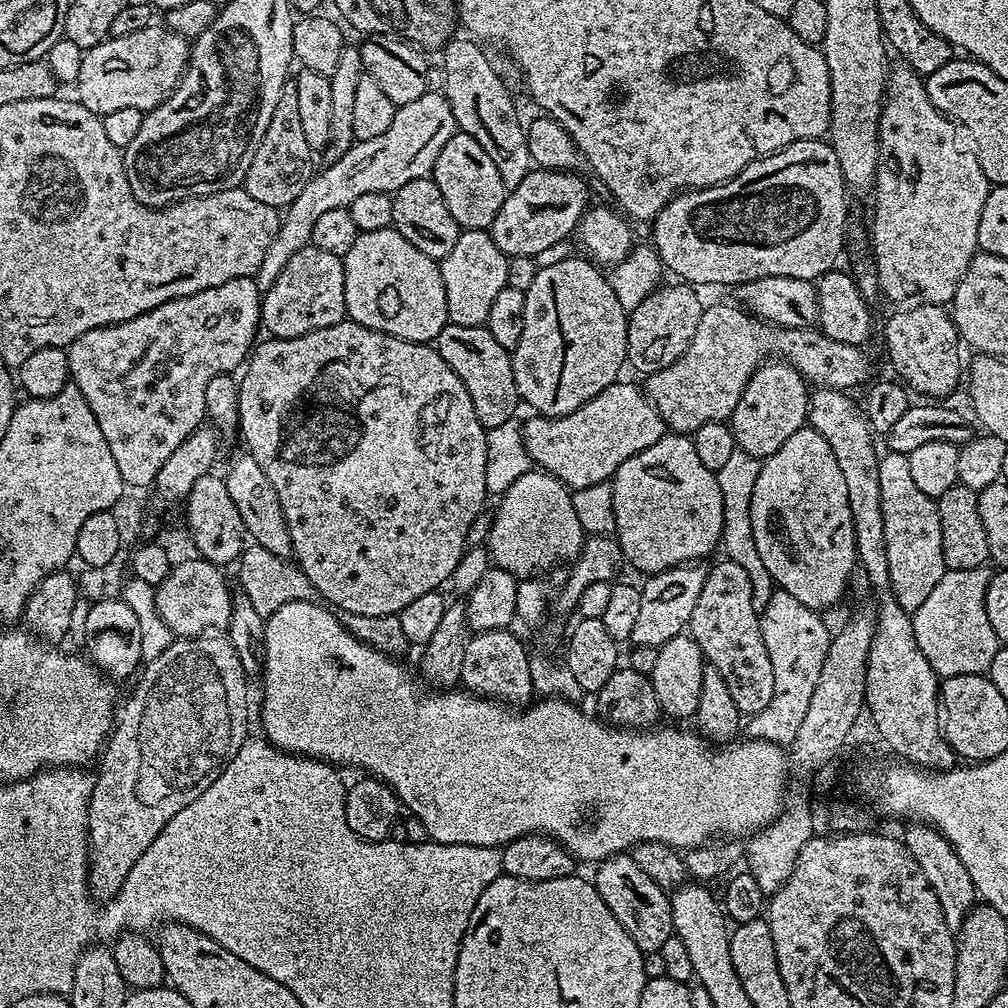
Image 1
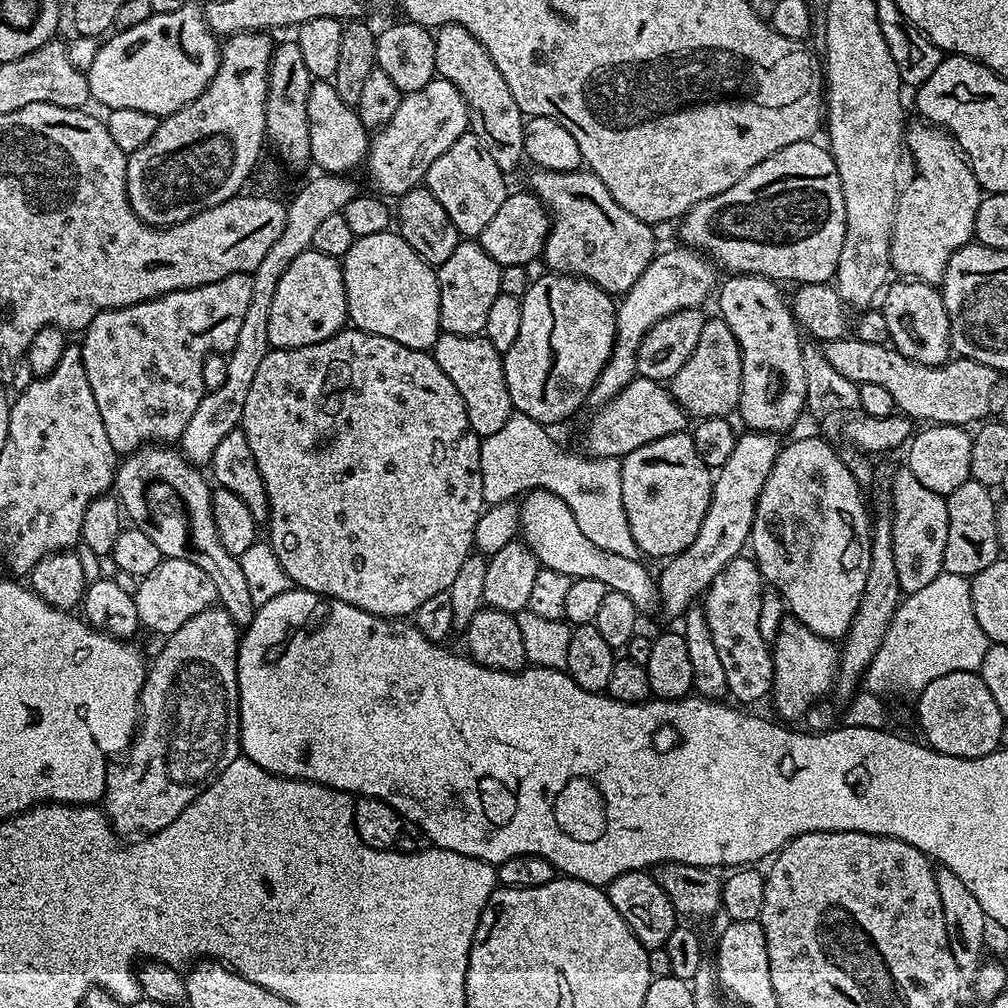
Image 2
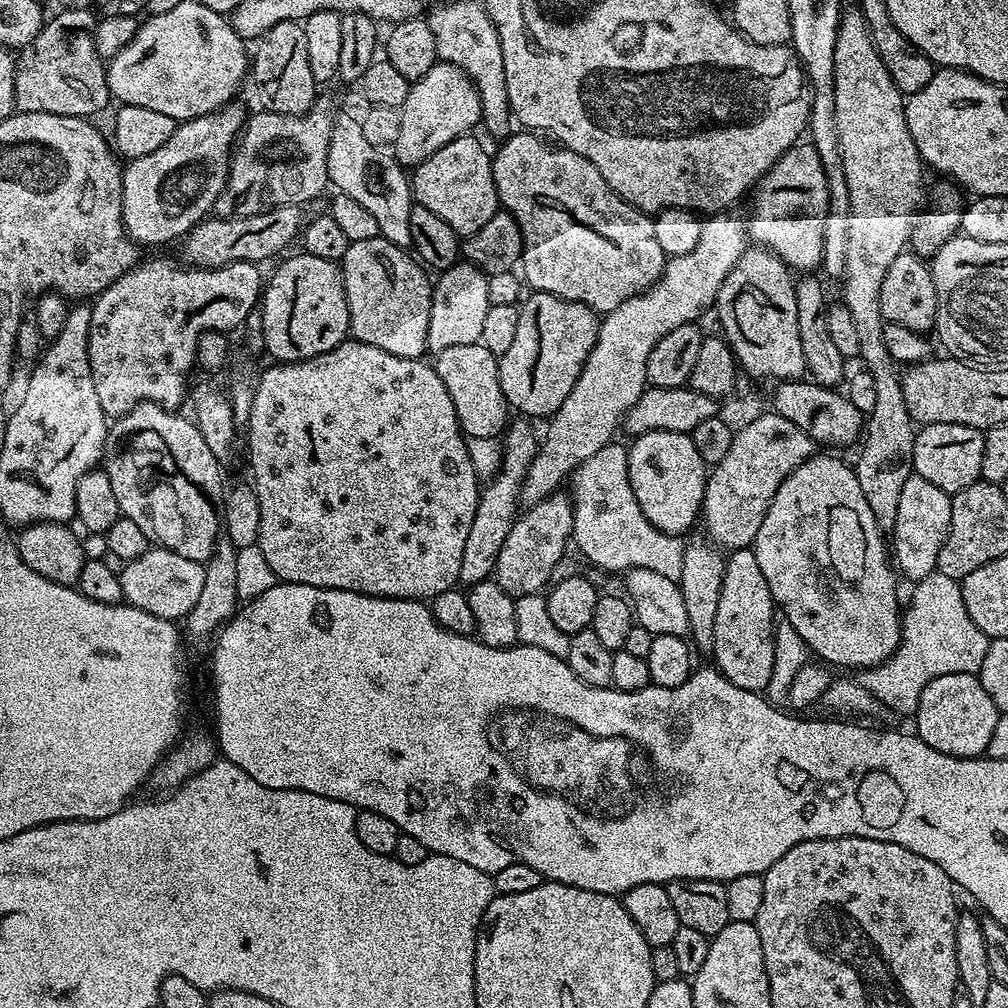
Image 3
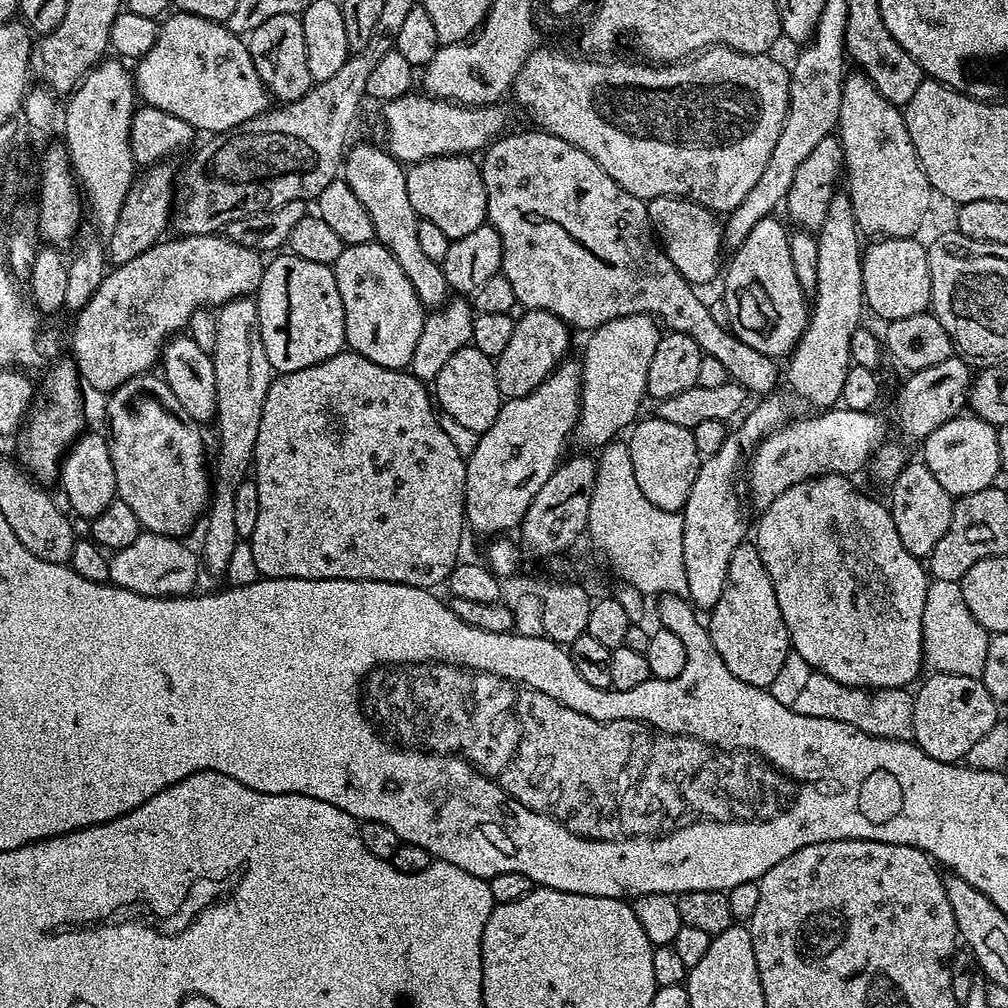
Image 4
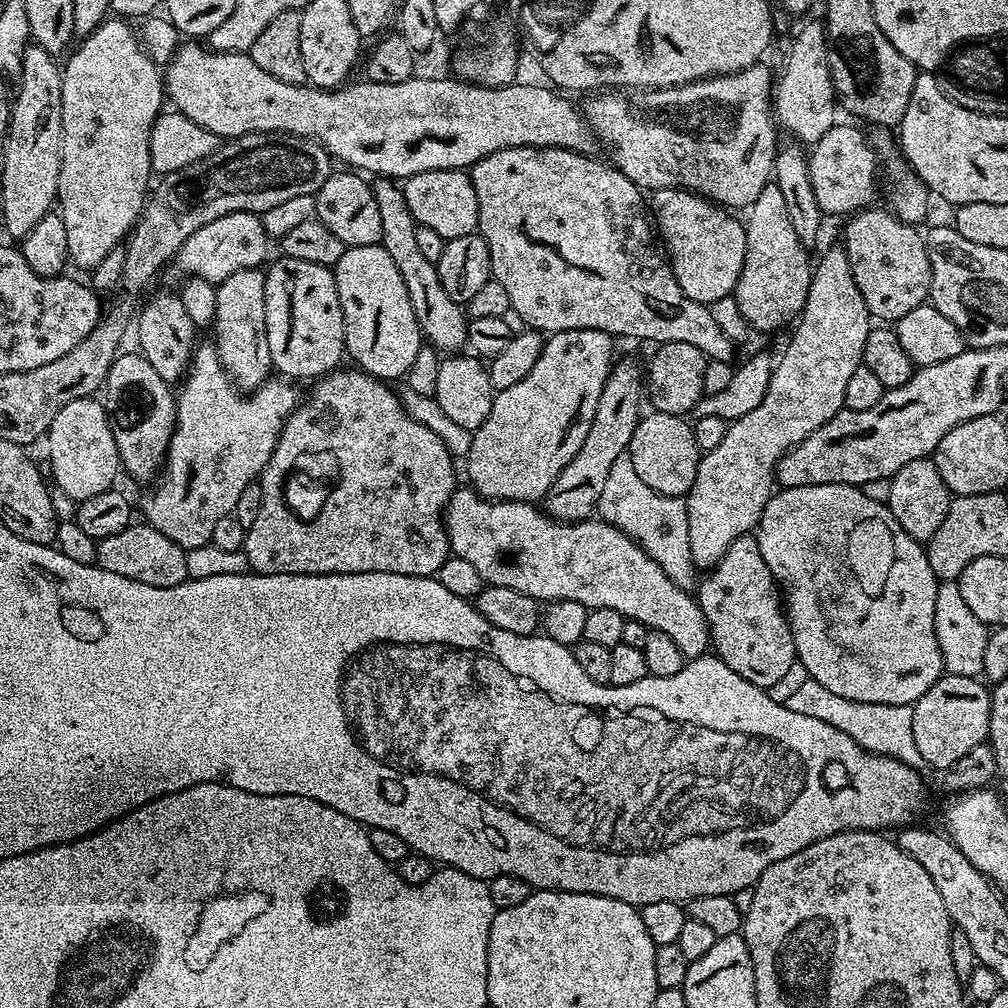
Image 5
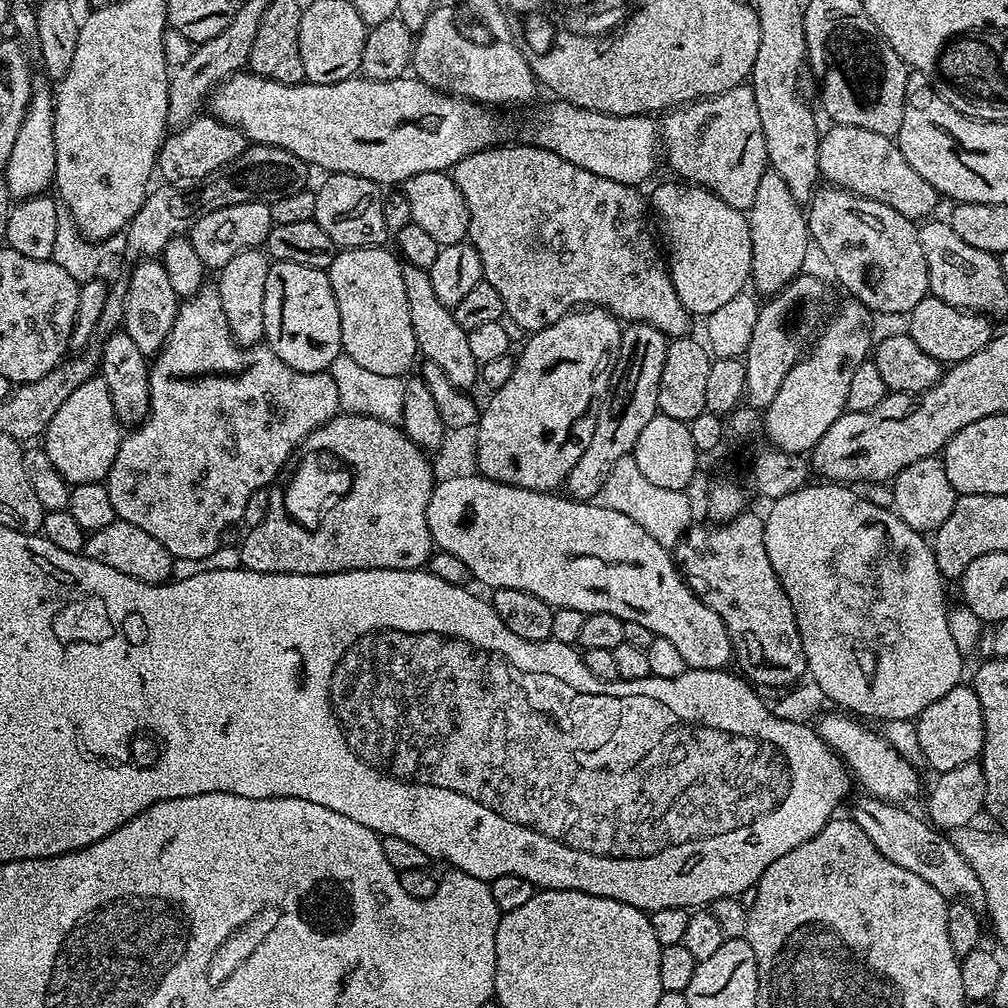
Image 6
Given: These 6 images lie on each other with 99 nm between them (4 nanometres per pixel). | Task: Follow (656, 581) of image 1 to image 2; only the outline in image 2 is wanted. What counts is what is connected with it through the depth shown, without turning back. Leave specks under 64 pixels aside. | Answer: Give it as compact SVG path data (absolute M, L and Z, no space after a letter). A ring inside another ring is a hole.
M748 430L737 435L734 454L730 454L730 458L726 458L726 462L715 473L710 506L702 526L698 528L698 538L690 542L686 551L671 557L660 576L658 572L658 608L661 613L664 611L668 616L683 617L694 601L707 592L710 582L718 578L726 562L749 547L756 503L762 494L762 486L766 486L766 478L770 478L770 470L781 447L781 437L771 432Z

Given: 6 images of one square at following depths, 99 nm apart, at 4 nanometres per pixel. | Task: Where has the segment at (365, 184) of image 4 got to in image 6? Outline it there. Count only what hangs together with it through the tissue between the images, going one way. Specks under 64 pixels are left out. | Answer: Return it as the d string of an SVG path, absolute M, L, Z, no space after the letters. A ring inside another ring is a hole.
M404 264L402 267L402 283L406 286L406 302L410 306L410 326L414 326L414 338L419 355L424 360L434 362L440 367L442 374L454 382L456 388L472 390L478 384L478 365L474 354L470 351L468 332L458 326L452 309L438 302L438 294L430 283L428 269Z

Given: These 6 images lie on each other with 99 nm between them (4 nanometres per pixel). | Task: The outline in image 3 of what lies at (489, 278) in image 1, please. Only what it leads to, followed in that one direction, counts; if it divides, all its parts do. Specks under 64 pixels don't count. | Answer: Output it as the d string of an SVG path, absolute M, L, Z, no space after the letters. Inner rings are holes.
M458 262L443 269L435 277L432 286L432 305L430 306L430 330L426 330L427 351L435 354L449 346L470 346L480 343L482 325L486 310L490 310L490 294L486 282L488 276L473 264Z

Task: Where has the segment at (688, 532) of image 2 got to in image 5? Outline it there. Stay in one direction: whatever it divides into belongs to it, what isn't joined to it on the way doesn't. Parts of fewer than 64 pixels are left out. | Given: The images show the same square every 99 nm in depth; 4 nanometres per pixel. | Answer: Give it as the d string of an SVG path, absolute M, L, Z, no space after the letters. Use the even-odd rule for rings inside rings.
M655 410L649 413L649 416L648 413L641 415L626 455L630 462L634 462L638 478L642 478L650 490L658 490L658 494L667 496L687 497L690 486L694 486L694 474L702 455L694 442L692 424L683 416L662 414Z

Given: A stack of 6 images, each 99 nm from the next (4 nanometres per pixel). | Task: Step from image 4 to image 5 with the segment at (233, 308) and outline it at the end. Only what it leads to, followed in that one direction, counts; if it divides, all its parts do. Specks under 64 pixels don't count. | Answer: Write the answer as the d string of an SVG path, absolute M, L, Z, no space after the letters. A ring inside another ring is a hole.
M243 268L216 285L216 353L224 372L240 390L263 384L273 371L270 342L266 338L266 282L260 268Z

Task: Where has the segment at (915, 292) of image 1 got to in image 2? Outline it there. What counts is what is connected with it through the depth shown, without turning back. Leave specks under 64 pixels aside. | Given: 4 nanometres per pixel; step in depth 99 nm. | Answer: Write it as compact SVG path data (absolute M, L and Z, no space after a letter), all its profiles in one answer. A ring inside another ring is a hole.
M919 122L907 129L906 132L906 152L912 155L912 160L916 163L916 177L909 182L908 185L901 187L899 189L897 198L896 198L896 213L894 214L894 222L892 223L892 237L890 238L890 262L892 263L891 271L893 273L899 274L904 278L911 278L914 280L921 280L924 284L934 284L939 285L944 279L944 271L948 265L948 260L951 258L955 252L957 252L961 246L966 243L969 243L974 236L974 218L976 217L976 211L980 205L982 199L982 189L980 183L974 178L972 173L972 167L968 165L967 160L964 158L963 152L960 151L956 146L955 140L948 135L947 132L942 128L936 127L935 124L929 124L927 122Z

